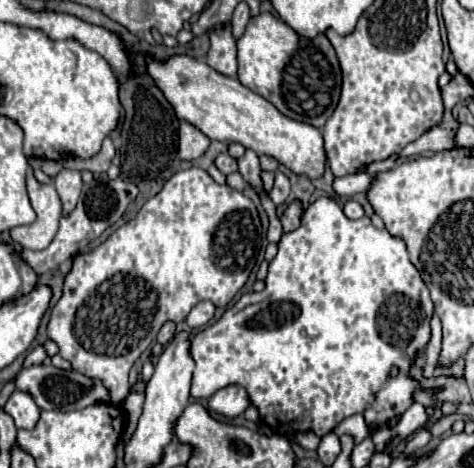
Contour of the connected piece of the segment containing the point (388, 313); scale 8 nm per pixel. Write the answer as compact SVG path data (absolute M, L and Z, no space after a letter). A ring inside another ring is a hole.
M318 198L304 210L302 224L294 232L286 232L282 236L282 240L278 242L278 254L270 262L264 284L266 284L266 288L262 292L242 294L240 300L234 306L230 306L218 322L206 326L192 338L190 354L196 360L196 370L194 370L194 378L192 378L192 396L194 398L210 398L216 390L220 390L228 384L238 384L248 392L250 402L258 408L260 420L266 426L270 426L274 432L290 434L292 430L310 430L316 436L324 436L324 434L332 432L338 426L338 422L342 422L344 418L348 418L352 414L362 414L370 428L384 428L390 424L392 418L402 416L406 412L406 408L410 408L410 404L414 402L412 400L414 392L422 390L420 382L410 376L410 368L416 360L416 354L422 348L426 348L426 344L430 342L430 320L434 314L434 304L430 300L430 292L428 292L426 284L422 282L416 266L408 258L406 244L402 238L392 236L388 230L374 228L368 216L358 218L358 220L346 218L334 198ZM394 366L398 368L396 376L390 374L390 370Z

